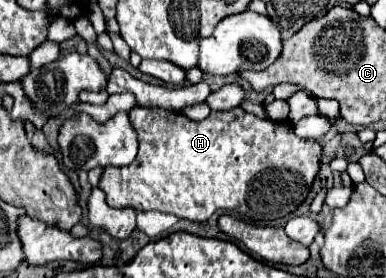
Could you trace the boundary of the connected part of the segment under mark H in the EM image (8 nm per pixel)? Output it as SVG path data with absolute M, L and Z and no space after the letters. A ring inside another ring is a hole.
M135 107L133 111L129 111L129 117L133 121L133 127L137 129L139 135L139 153L135 157L135 161L127 167L107 167L99 187L105 191L107 195L107 205L113 209L125 209L131 207L135 211L161 211L161 213L171 213L179 219L189 219L189 221L207 221L217 209L225 209L225 211L237 211L245 217L251 217L253 221L273 221L279 217L285 217L289 213L293 213L307 197L307 185L311 191L311 185L315 181L315 177L319 175L321 169L321 157L323 157L323 147L321 143L313 141L313 139L301 139L295 135L293 131L293 123L289 119L273 123L273 121L265 121L259 119L253 113L245 113L241 107L235 109L227 109L227 111L211 111L207 119L203 121L193 121L189 117L185 117L183 113L177 111L167 111L163 107Z

